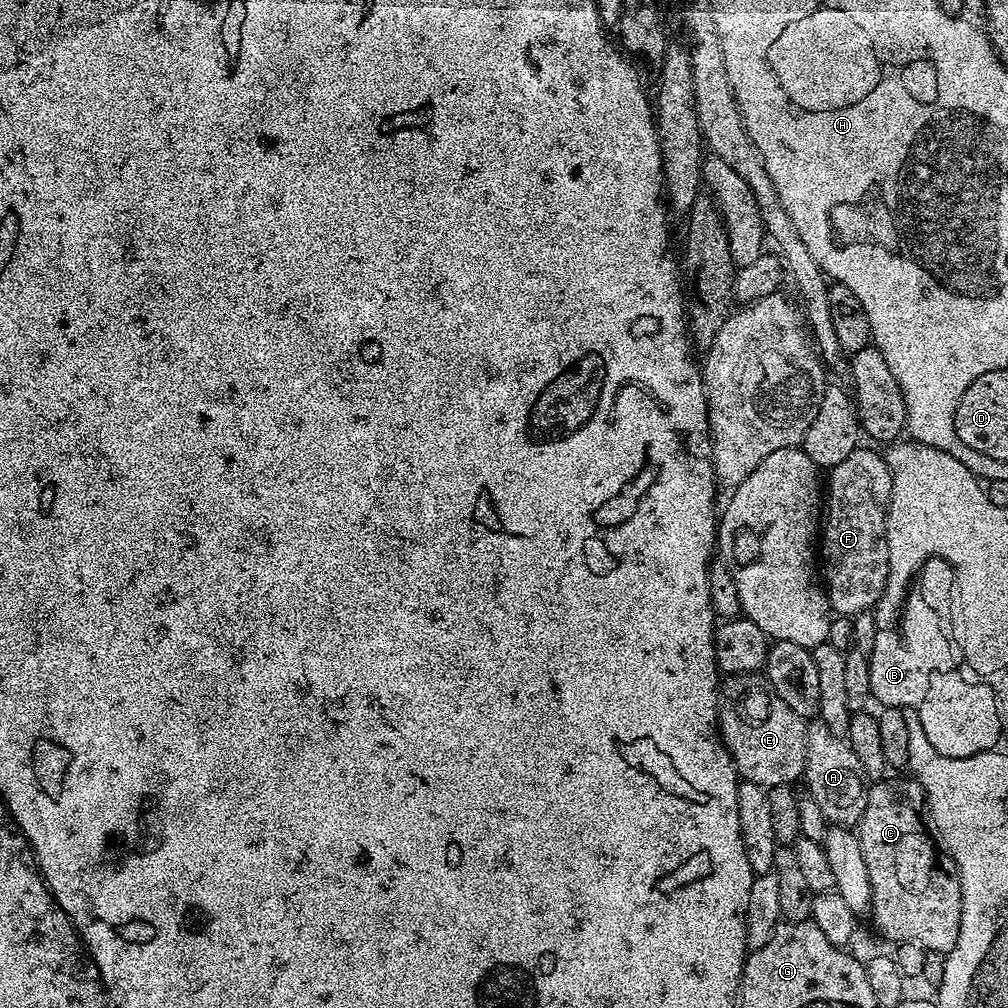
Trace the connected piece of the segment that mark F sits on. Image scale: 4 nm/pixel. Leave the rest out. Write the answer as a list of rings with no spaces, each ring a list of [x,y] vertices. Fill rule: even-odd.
[[[857,447],[826,476],[826,519],[818,556],[826,585],[829,609],[836,616],[854,618],[875,609],[888,577],[888,543],[884,514],[892,489],[892,475],[883,455]]]

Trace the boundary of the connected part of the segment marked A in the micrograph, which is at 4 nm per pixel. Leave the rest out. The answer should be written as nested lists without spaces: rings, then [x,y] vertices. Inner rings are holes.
[[[818,716],[809,719],[805,728],[807,746],[804,782],[808,784],[809,795],[820,805],[820,810],[827,819],[842,824],[850,822],[848,820],[852,818],[858,820],[863,816],[867,791],[857,756],[847,741],[835,738]]]

